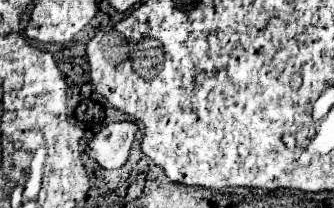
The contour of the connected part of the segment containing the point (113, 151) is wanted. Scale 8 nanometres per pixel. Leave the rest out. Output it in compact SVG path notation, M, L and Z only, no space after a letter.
M128 120L110 122L108 126L98 130L90 138L90 142L86 146L86 154L92 160L96 160L102 168L116 170L126 162L128 152L132 148L134 134L136 134L134 122L128 122Z

